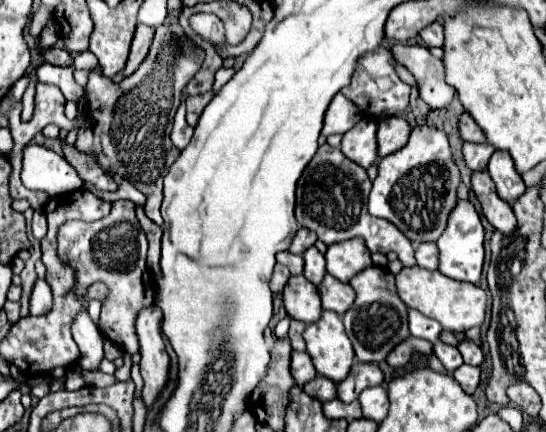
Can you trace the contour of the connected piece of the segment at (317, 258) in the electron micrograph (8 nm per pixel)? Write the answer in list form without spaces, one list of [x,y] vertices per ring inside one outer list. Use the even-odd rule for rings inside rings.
[[[316,246],[308,248],[304,254],[304,260],[306,260],[306,266],[304,266],[304,276],[312,282],[312,284],[320,284],[324,274],[326,274],[326,260],[324,260],[324,254],[318,252]]]

